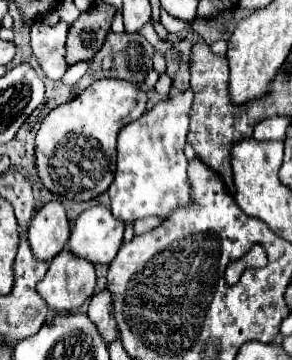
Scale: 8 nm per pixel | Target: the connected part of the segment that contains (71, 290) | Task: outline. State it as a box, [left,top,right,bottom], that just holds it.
[36,249,96,311]

